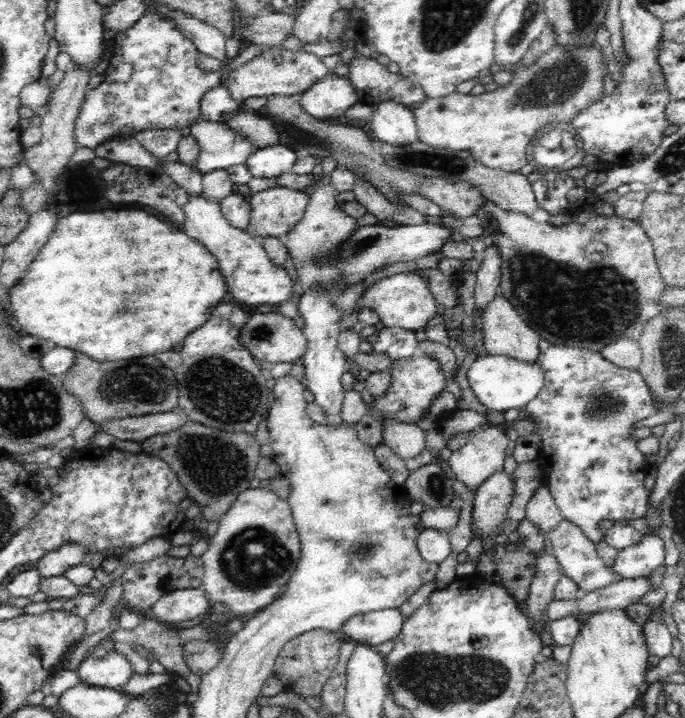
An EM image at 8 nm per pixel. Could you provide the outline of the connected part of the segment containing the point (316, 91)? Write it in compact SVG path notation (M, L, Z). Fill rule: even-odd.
M328 73L312 83L299 101L308 115L321 121L344 115L360 98L350 78Z

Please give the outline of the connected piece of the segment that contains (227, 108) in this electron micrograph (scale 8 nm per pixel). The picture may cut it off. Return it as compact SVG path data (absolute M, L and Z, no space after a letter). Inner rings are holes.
M222 84L207 90L201 98L200 106L200 118L217 123L231 119L242 110L242 106L233 102L227 88Z

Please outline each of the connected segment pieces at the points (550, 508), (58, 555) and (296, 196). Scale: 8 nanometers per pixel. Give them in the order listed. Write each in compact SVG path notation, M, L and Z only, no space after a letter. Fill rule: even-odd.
M543 483L540 484L530 498L525 506L525 510L525 516L530 521L538 524L544 536L555 528L556 522L560 519L566 519L562 516L561 510L557 508L547 485Z
M68 542L60 546L58 550L48 552L36 564L41 578L52 578L62 576L72 565L80 564L84 560L84 553L81 546Z
M276 186L248 197L250 222L260 236L284 238L300 222L309 196L306 191Z

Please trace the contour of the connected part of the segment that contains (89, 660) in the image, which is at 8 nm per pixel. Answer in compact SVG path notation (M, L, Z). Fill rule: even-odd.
M120 652L106 653L103 658L89 656L79 664L78 676L85 685L119 690L134 676L132 662Z

